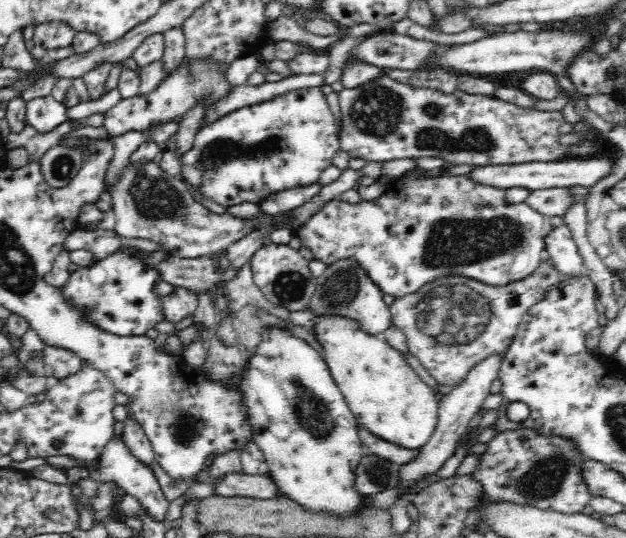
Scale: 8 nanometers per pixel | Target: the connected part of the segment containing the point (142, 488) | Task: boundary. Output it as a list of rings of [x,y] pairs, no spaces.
[[[121,436],[113,437],[107,442],[101,457],[88,467],[89,477],[99,483],[105,483],[107,481],[116,483],[116,485],[119,485],[126,491],[125,493],[137,498],[141,506],[143,506],[143,510],[145,510],[149,516],[153,516],[156,520],[163,522],[171,501],[165,498],[152,468],[143,465],[131,453],[131,450],[125,446],[121,439]]]

